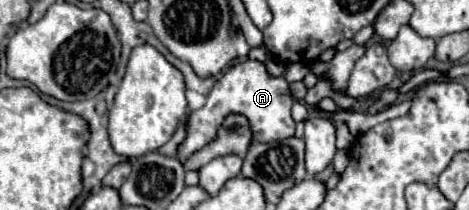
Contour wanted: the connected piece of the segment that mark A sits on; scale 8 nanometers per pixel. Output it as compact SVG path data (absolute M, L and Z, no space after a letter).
M245 60L237 66L231 66L213 86L211 94L207 96L207 104L195 112L191 112L187 124L187 138L179 146L177 158L185 162L193 152L203 148L207 142L211 142L217 134L217 128L221 126L223 118L231 112L245 114L253 128L253 140L255 142L273 142L273 140L285 140L295 134L295 120L291 115L294 98L290 92L289 84L285 78L273 78L267 74L263 62Z

